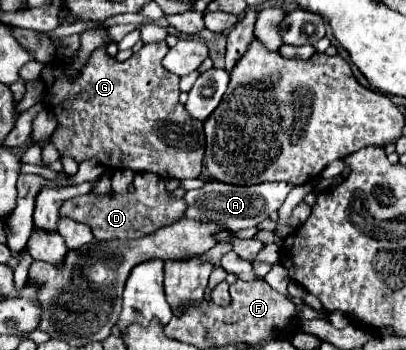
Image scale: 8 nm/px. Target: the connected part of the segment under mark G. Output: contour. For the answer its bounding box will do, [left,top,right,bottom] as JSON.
[41,41,205,179]

